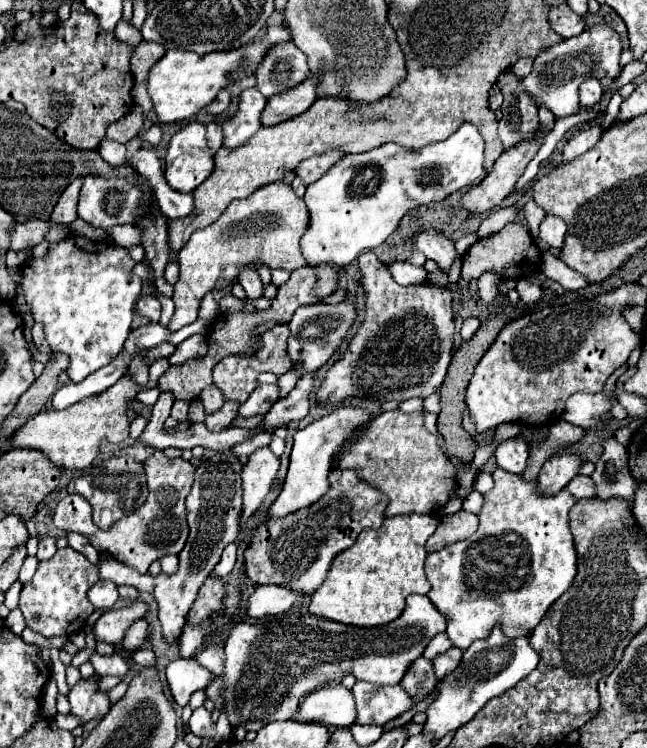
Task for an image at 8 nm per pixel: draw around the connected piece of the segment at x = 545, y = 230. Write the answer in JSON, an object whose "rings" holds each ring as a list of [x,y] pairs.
{"rings":[[[546,215],[546,219],[540,223],[540,239],[548,243],[552,251],[560,251],[560,247],[564,245],[564,237],[566,237],[566,223],[560,217]]]}

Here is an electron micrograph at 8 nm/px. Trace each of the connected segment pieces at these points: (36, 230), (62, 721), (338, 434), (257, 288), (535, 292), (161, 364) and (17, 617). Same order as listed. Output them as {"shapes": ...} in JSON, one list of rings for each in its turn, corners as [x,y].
{"shapes":[[[[26,221],[26,223],[14,223],[10,231],[10,249],[22,251],[32,249],[36,243],[44,239],[44,233],[48,229],[48,221]]],[[[58,713],[58,715],[54,717],[54,721],[58,723],[58,727],[70,729],[70,731],[82,723],[82,719],[80,719],[80,717],[76,717],[76,715],[72,715],[72,713],[68,713],[68,715],[62,715],[62,713]]],[[[338,407],[336,411],[324,415],[320,421],[314,421],[308,427],[296,431],[294,447],[292,447],[292,455],[290,455],[288,475],[286,475],[286,481],[284,481],[284,487],[282,487],[278,499],[268,509],[268,519],[282,519],[282,517],[286,517],[290,513],[296,513],[298,509],[314,505],[318,499],[322,499],[324,497],[322,493],[328,489],[330,467],[332,467],[340,447],[352,437],[354,429],[368,423],[370,417],[372,415],[362,411],[362,409]]],[[[244,267],[238,273],[238,281],[244,287],[248,297],[260,297],[262,295],[262,279],[254,267]]],[[[518,279],[516,291],[518,291],[520,299],[522,299],[524,303],[528,303],[528,305],[536,303],[536,301],[540,299],[540,295],[542,295],[542,289],[540,289],[538,285],[534,285],[532,281],[528,281],[528,279]]],[[[160,357],[160,359],[154,359],[154,363],[152,363],[152,367],[150,367],[150,387],[156,387],[156,381],[158,381],[158,377],[166,371],[170,367],[170,363],[168,363],[168,357]]],[[[19,608],[12,610],[12,624],[4,624],[16,635],[21,635],[22,631],[26,628],[26,624]]]]}

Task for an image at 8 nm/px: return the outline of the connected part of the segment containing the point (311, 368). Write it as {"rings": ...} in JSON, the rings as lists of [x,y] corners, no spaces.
{"rings":[[[344,301],[338,305],[306,305],[306,307],[300,307],[290,321],[288,357],[294,363],[292,371],[296,371],[298,377],[304,377],[308,373],[314,373],[318,367],[322,367],[330,359],[330,355],[338,349],[338,345],[342,343],[342,337],[350,329],[354,317],[356,317],[354,305],[344,303]]]}

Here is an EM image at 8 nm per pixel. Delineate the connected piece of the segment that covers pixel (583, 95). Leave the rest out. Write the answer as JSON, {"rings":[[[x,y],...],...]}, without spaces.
{"rings":[[[586,79],[580,85],[580,105],[594,107],[602,99],[602,85],[598,79]]]}

